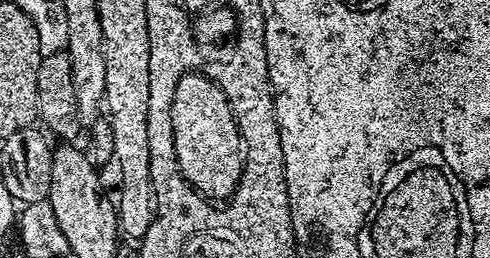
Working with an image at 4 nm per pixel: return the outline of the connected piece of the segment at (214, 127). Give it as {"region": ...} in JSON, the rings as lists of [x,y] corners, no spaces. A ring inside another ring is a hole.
{"region":[[[192,71],[180,77],[175,84],[175,98],[172,99],[172,134],[174,135],[174,149],[182,177],[188,181],[200,195],[211,202],[225,202],[230,199],[236,186],[242,180],[242,166],[244,163],[244,134],[238,129],[238,121],[230,102],[220,86],[206,75]]]}

